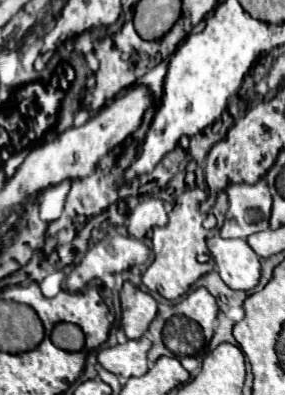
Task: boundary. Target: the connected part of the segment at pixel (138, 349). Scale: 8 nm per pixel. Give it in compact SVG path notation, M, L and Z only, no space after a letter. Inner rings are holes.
M141 337L135 341L129 339L123 345L101 349L97 359L107 371L129 379L129 377L147 373L147 351L149 349L151 349L151 341L147 337Z

